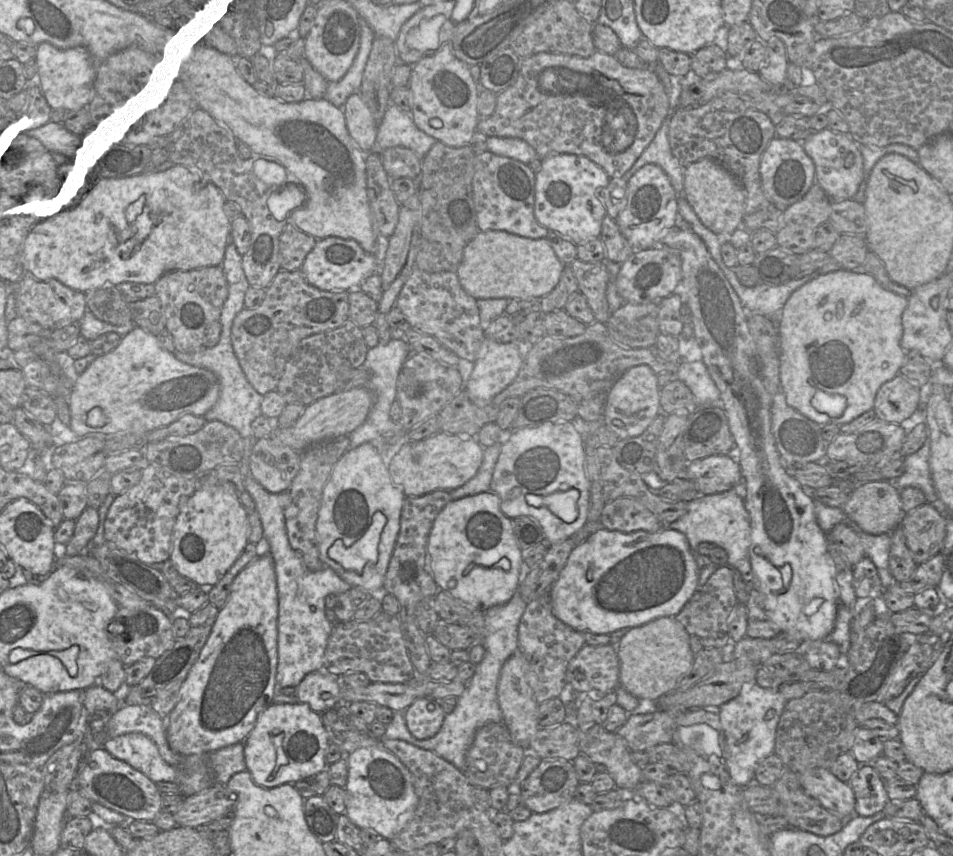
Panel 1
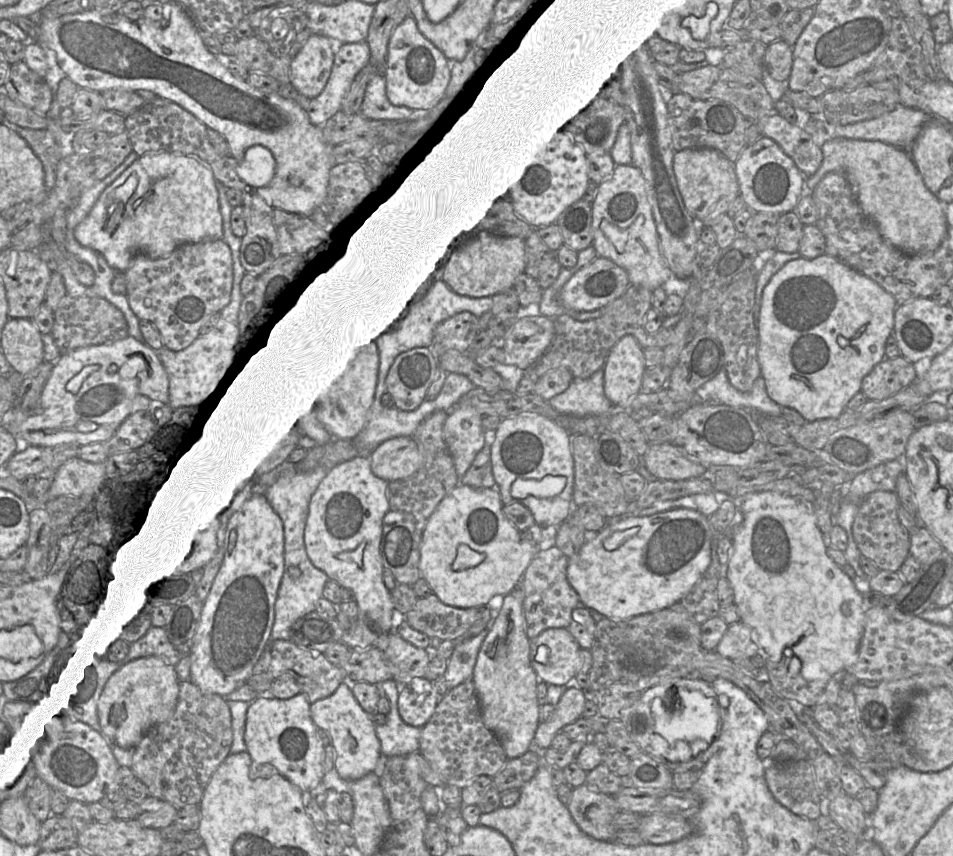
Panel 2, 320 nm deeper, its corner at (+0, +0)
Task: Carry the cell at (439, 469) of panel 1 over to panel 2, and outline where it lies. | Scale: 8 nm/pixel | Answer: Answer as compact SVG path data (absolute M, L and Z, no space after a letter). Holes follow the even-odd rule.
M406 436L382 442L369 454L369 458L373 474L387 482L412 476L424 462L416 441Z

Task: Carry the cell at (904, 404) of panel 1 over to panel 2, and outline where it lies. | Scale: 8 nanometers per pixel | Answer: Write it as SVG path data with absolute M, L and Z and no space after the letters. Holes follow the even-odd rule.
M903 356L884 358L863 378L861 391L868 400L886 399L917 379L913 363Z

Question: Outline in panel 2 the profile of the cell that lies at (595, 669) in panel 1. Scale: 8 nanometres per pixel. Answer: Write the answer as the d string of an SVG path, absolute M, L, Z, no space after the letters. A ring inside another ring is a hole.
M548 628L530 639L530 662L538 682L566 685L581 669L580 650L567 628Z

